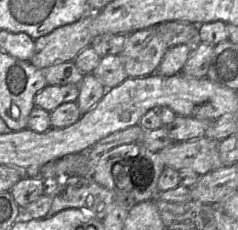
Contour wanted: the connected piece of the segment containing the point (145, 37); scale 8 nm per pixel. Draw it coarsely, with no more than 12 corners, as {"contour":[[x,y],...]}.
{"contour":[[158,27],[127,35],[118,56],[128,77],[154,74],[167,50]]}

